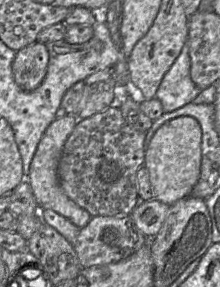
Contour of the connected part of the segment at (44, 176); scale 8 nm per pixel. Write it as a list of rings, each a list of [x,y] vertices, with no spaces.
[[[66,115],[63,118],[56,118],[47,127],[31,161],[30,170],[26,176],[26,179],[31,186],[39,209],[54,210],[58,214],[69,219],[74,225],[81,229],[88,224],[92,216],[85,209],[81,208],[68,198],[60,186],[58,177],[58,165],[63,147],[78,120],[79,118],[77,115]]]

